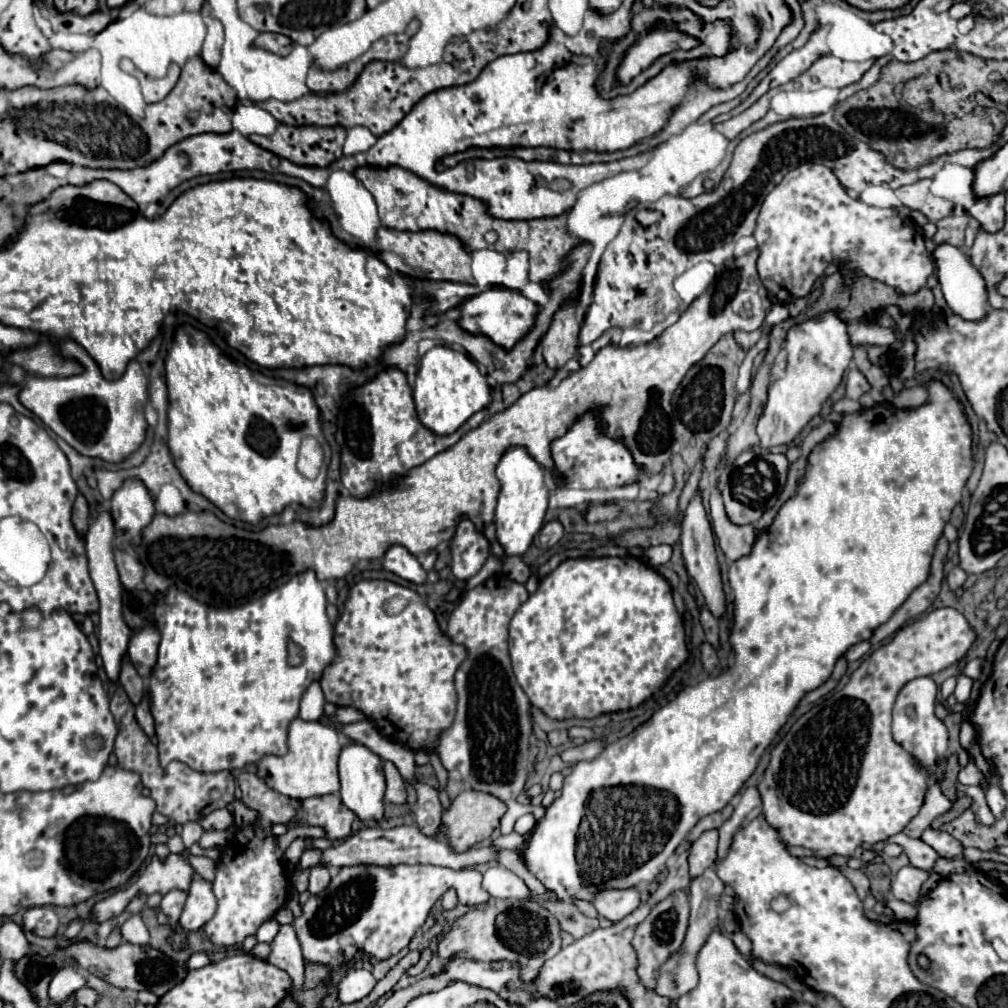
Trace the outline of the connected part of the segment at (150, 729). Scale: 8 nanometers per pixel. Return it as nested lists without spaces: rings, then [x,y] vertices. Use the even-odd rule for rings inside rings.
[[[143,699],[143,701],[137,705],[135,719],[137,719],[137,723],[141,725],[141,729],[145,731],[145,735],[147,735],[147,737],[153,737],[153,735],[155,735],[153,715],[151,715],[151,711],[149,711],[149,701],[147,701],[147,699]]]

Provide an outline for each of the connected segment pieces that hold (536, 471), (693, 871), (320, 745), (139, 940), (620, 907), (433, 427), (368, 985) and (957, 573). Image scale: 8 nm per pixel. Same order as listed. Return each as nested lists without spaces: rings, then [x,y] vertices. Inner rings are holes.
[[[513,447],[501,457],[497,465],[497,477],[501,481],[501,493],[495,509],[497,541],[501,543],[507,557],[523,555],[543,525],[543,515],[549,499],[547,477],[545,471],[527,455],[523,447]]]
[[[705,831],[689,851],[689,877],[699,877],[707,867],[715,863],[717,857],[717,831]]]
[[[299,717],[289,725],[289,751],[283,757],[267,755],[257,763],[257,775],[277,793],[303,801],[309,797],[319,797],[339,791],[337,761],[341,755],[343,743],[339,733],[319,721],[305,723]]]
[[[133,915],[123,923],[121,937],[123,937],[123,941],[133,943],[133,945],[147,945],[149,943],[149,931],[143,925],[139,915]]]
[[[637,889],[599,891],[593,905],[601,917],[609,919],[611,923],[619,923],[623,917],[627,917],[639,907],[639,891]]]
[[[437,345],[421,357],[413,397],[419,421],[435,435],[449,435],[461,429],[471,415],[491,403],[491,389],[467,355],[461,355],[451,347]]]
[[[365,967],[353,969],[353,971],[349,971],[339,981],[337,999],[339,999],[339,1003],[355,1003],[355,1001],[361,1001],[363,997],[367,997],[373,991],[375,983],[377,983],[377,979],[373,977],[373,973],[369,969],[365,969]]]
[[[953,567],[951,573],[947,575],[947,585],[949,585],[951,591],[957,591],[965,583],[965,579],[967,579],[967,573],[963,569],[959,569],[959,567]]]

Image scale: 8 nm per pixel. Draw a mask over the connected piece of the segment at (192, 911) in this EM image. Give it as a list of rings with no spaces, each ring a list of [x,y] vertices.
[[[197,877],[189,887],[189,897],[179,917],[179,925],[189,933],[199,931],[213,917],[215,909],[217,909],[217,899],[211,891],[211,883]]]

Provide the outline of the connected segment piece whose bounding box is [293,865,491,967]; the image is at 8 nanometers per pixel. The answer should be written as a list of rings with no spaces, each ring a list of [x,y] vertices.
[[[367,865],[341,867],[333,873],[329,887],[319,897],[311,895],[303,905],[303,915],[293,921],[303,957],[331,967],[343,965],[359,951],[373,961],[389,959],[409,945],[435,901],[451,887],[459,893],[461,905],[475,907],[491,899],[481,887],[481,873],[475,869],[453,871],[433,865],[397,865],[389,869]]]

